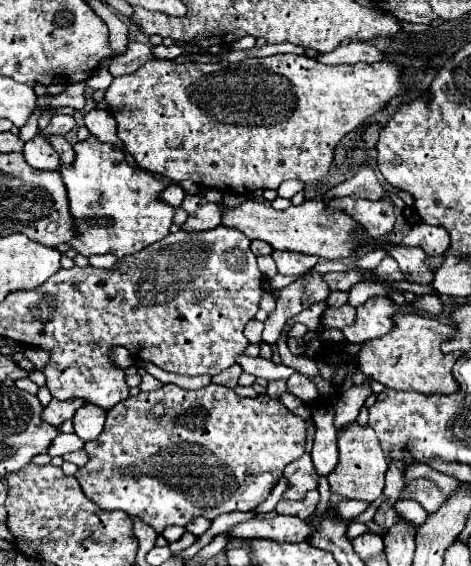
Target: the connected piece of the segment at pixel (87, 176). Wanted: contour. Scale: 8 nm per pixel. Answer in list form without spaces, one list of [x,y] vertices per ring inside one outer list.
[[[88,136],[74,146],[74,162],[60,164],[58,172],[68,190],[70,216],[76,236],[70,246],[82,256],[116,254],[118,258],[140,252],[144,246],[168,236],[176,208],[160,200],[160,194],[170,186],[168,180],[156,180],[150,172],[138,170],[126,162],[124,150]]]

